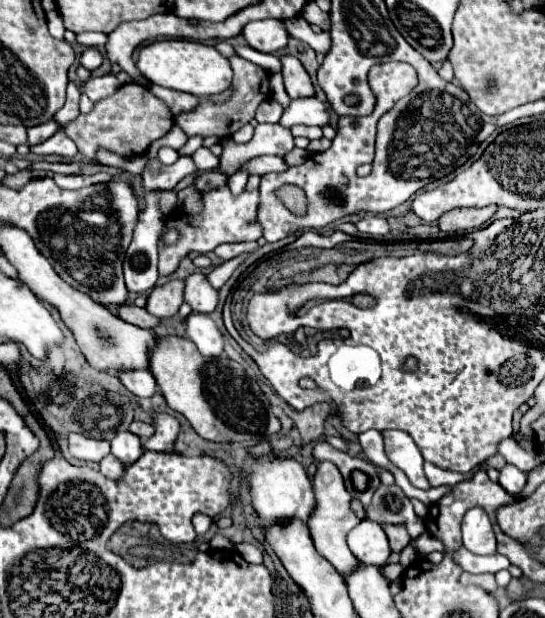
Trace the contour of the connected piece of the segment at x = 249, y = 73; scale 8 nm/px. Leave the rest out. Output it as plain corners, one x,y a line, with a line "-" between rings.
231,57
229,61
231,61
233,73
235,73
233,75
233,89
235,91
233,91
231,99
221,103
221,105
215,105
209,99
199,99
199,107
195,111
181,113
175,117
175,123
185,131
187,137
193,137
193,135
199,135
199,137
211,137
211,135
231,137
235,131
239,131
243,125
247,125
255,117
257,107
271,97
269,73
265,69
261,69
255,63
241,59
241,57

